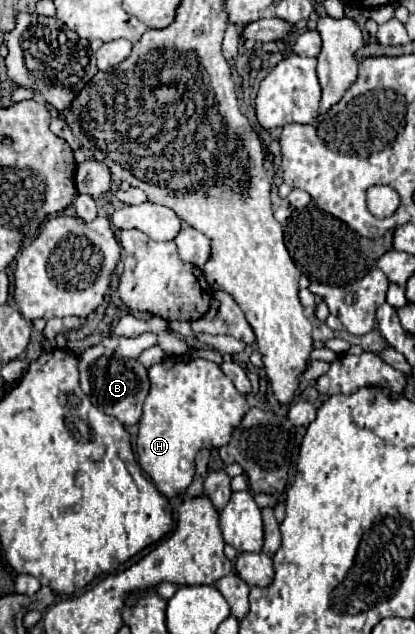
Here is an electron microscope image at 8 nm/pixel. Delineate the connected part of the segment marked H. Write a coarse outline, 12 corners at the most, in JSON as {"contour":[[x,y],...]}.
{"contour":[[204,359],[148,369],[138,461],[180,497],[248,403]]}

